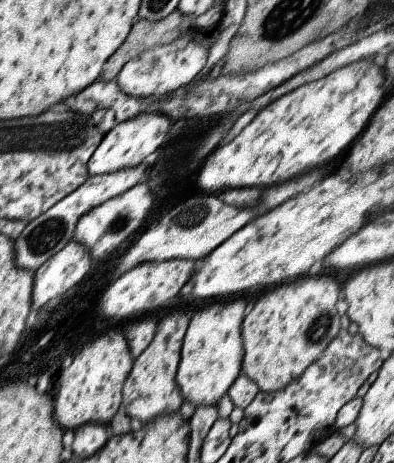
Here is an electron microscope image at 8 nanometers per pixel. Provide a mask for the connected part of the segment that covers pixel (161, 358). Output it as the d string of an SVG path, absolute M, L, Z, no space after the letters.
M174 311L164 319L157 318L157 331L152 343L133 361L133 369L124 383L122 409L130 419L136 418L145 424L156 421L160 415L179 412L183 397L176 385L176 375L189 321L182 311Z

